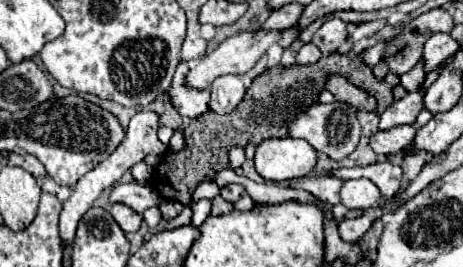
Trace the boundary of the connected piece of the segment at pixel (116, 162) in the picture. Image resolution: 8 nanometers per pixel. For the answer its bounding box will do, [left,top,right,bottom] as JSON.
[58,110,168,246]

